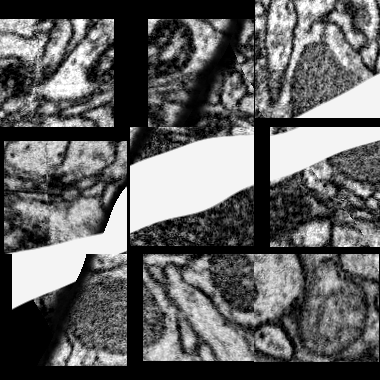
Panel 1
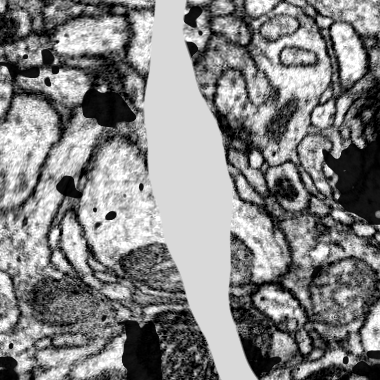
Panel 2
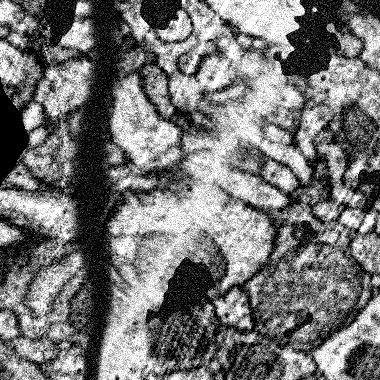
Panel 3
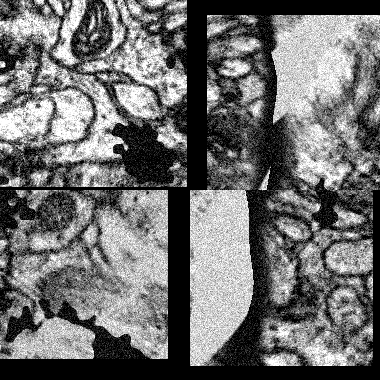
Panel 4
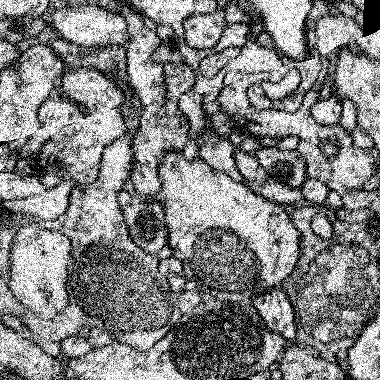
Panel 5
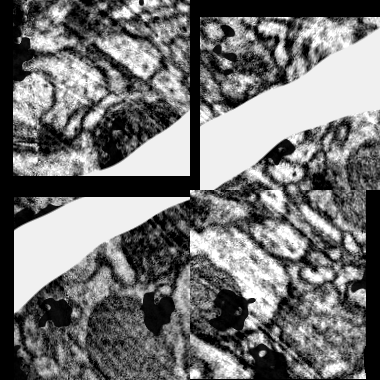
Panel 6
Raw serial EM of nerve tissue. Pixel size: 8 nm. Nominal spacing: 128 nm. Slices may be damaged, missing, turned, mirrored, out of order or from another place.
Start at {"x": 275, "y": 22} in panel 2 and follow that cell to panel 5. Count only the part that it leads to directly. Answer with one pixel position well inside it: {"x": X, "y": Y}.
{"x": 213, "y": 64}

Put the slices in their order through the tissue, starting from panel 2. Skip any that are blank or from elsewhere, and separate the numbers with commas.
2, 5, 3, 6, 1, 4

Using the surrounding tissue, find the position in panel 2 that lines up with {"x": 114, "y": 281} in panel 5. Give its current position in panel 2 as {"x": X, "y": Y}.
{"x": 56, "y": 300}

